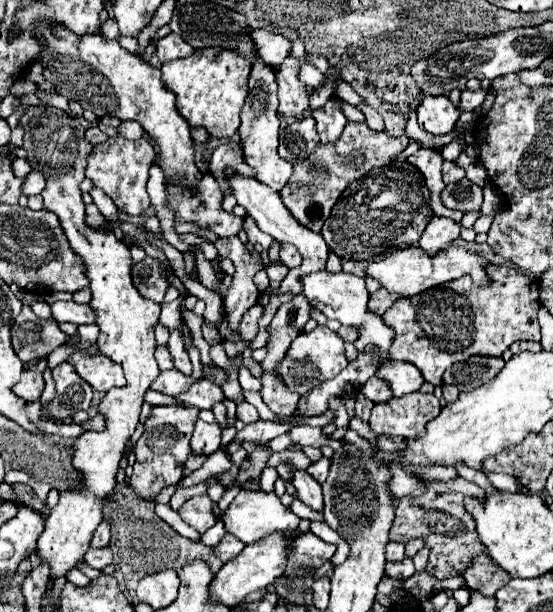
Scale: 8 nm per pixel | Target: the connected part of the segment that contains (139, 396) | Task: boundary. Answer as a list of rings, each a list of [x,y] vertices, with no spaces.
[[[30,106],[20,120],[20,126],[26,130],[22,148],[28,152],[30,166],[34,170],[40,170],[48,180],[42,192],[44,208],[60,218],[70,246],[86,264],[86,274],[92,290],[90,306],[96,314],[96,324],[100,328],[98,348],[102,348],[102,354],[106,354],[112,362],[120,364],[126,376],[126,386],[112,388],[98,404],[98,414],[106,420],[106,428],[102,432],[86,430],[74,442],[72,466],[80,474],[80,486],[60,492],[60,500],[50,510],[46,518],[46,528],[38,538],[40,560],[52,566],[50,578],[56,580],[76,568],[78,560],[84,558],[92,534],[102,522],[102,502],[114,492],[118,464],[124,456],[128,438],[138,426],[144,394],[148,392],[152,380],[160,374],[154,360],[154,350],[158,344],[152,330],[160,316],[160,304],[138,296],[138,290],[134,288],[130,276],[132,258],[128,246],[120,242],[112,232],[92,230],[84,222],[86,206],[82,202],[80,182],[84,180],[86,156],[90,156],[92,144],[84,140],[84,128],[80,126],[80,122],[54,106]]]

